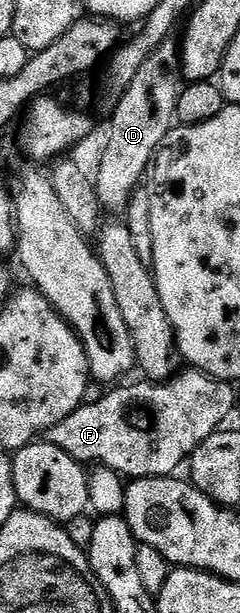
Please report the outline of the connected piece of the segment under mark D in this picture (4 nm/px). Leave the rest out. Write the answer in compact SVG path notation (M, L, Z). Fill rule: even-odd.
M168 38L145 60L136 77L126 88L115 108L104 134L104 146L98 160L94 183L101 209L120 214L143 181L154 152L175 127L176 102L182 89L181 47Z

